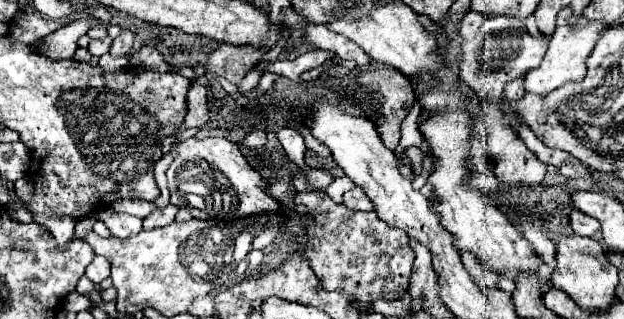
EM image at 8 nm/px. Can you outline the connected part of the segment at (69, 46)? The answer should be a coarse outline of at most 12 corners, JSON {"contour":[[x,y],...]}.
{"contour":[[74,20],[34,44],[54,60],[72,58],[96,22]]}

